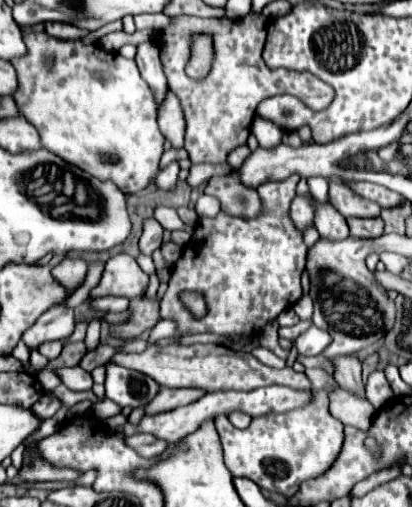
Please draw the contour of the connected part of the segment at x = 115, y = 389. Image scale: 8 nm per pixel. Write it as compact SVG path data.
M115 362L105 364L105 396L117 402L121 408L143 406L151 402L159 390L155 380L137 370L129 370L125 366L117 366Z

